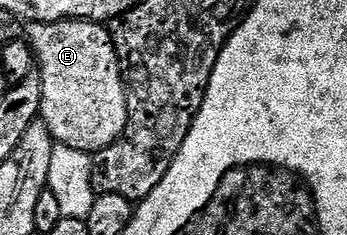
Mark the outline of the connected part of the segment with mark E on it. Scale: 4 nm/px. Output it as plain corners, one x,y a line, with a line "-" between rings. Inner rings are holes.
59,21
49,25
34,23
27,26
26,40
32,47
42,83
42,120
52,133
53,142
89,155
113,145
124,134
128,122
128,91
124,87
125,74
111,32
95,21

